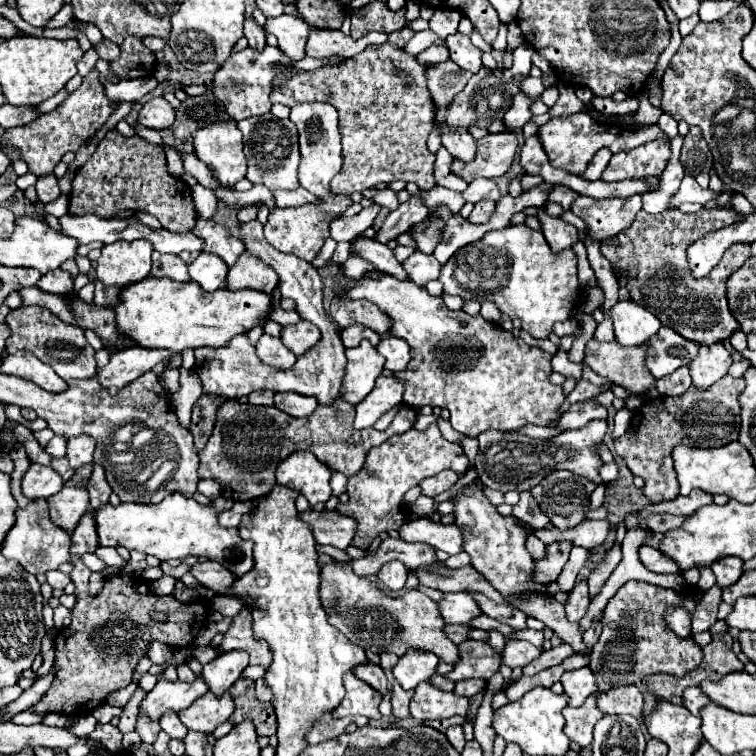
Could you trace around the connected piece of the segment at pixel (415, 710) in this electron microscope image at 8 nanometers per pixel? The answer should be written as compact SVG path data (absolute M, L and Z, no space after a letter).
M430 682L418 684L412 702L410 702L410 714L418 722L424 720L442 720L452 716L468 716L470 702L468 698L456 696L452 692L442 692L434 688Z

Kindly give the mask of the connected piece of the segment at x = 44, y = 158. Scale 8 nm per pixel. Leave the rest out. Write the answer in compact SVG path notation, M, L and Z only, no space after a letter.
M94 68L84 76L82 86L72 92L58 108L54 108L50 114L42 114L36 120L32 120L26 126L12 128L4 134L2 144L16 146L22 152L22 160L28 164L30 172L36 176L48 176L54 172L56 164L62 160L62 156L70 150L78 150L86 140L90 140L104 122L114 114L116 106L120 102L110 100L106 96L106 88L100 82L100 72Z

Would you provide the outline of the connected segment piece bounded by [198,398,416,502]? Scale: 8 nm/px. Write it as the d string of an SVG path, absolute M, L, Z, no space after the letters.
M338 398L332 406L318 406L308 418L292 418L278 408L240 404L238 400L226 400L216 412L216 424L206 448L200 452L200 478L212 478L220 482L222 496L240 502L266 496L274 484L274 472L282 460L290 454L308 450L328 464L330 470L338 470L344 476L356 474L364 466L366 452L372 446L386 442L394 434L410 430L416 422L416 412L412 406L400 406L398 414L386 430L356 430L354 428L354 406Z

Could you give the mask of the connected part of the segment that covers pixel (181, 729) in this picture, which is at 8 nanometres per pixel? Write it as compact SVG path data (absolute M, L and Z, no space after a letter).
M168 712L162 716L164 720L160 720L160 728L170 736L170 738L178 738L178 740L184 740L186 738L186 732L188 728L180 722L178 714L176 712Z

